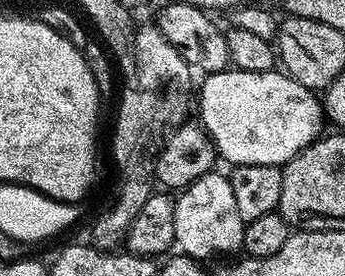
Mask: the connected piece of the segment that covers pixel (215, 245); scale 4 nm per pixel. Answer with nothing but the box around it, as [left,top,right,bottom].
[174,170,245,260]

